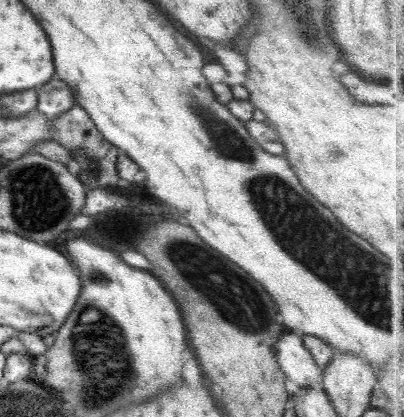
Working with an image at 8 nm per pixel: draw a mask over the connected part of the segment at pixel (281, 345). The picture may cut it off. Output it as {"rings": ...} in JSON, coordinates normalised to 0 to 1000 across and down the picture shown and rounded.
{"rings":[[[710,794],[691,806],[681,839],[681,861],[698,894],[738,928],[767,928],[800,894],[800,885],[757,842],[738,799]]]}

